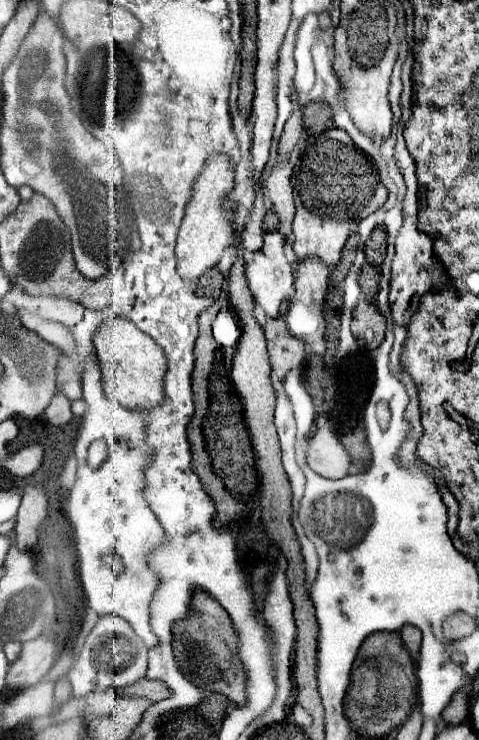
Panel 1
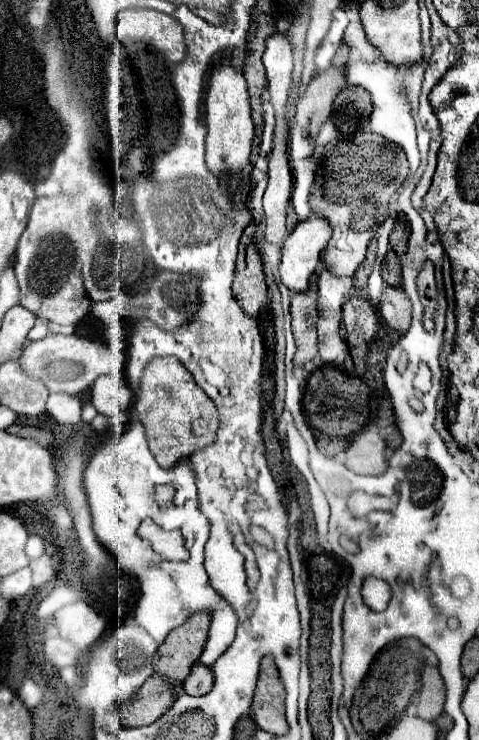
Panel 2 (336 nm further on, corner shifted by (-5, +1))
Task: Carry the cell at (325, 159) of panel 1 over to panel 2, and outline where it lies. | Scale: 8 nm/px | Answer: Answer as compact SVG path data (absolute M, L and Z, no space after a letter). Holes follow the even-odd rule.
M357 133L349 143L337 143L335 149L321 159L319 167L311 209L321 213L333 227L333 237L323 251L321 261L333 275L349 277L363 263L375 229L389 217L389 197L409 175L409 161L403 149L389 143L385 137L377 133Z

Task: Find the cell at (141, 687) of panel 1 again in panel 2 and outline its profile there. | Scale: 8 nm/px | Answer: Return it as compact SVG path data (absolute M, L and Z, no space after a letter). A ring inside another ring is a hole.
M195 663L191 675L183 681L183 691L187 695L205 695L213 687L213 673L203 663Z

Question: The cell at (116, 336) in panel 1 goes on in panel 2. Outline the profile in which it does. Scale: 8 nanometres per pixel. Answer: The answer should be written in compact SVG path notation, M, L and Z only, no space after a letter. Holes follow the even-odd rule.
M155 357L147 365L135 399L135 409L145 427L149 447L157 463L165 469L175 467L177 461L213 445L217 439L217 407L193 381L191 373L181 365L181 361L177 361L177 357Z

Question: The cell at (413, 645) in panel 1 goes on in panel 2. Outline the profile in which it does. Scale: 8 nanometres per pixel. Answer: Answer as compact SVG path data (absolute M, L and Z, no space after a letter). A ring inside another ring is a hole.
M425 665L423 669L423 687L419 695L417 715L425 717L427 721L435 721L443 713L445 705L445 683L437 667Z

